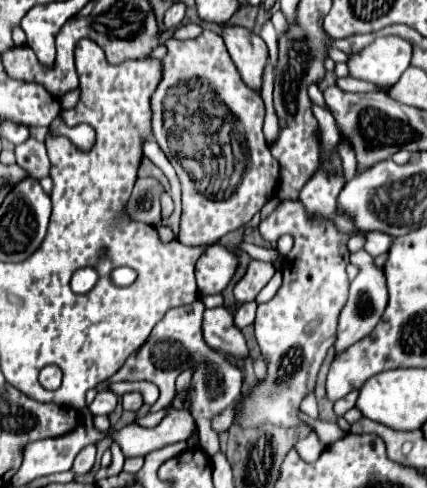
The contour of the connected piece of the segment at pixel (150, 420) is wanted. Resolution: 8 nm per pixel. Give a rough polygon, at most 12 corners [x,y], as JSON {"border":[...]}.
{"border":[[165,410],[136,418],[136,424],[152,428],[165,416]]}

